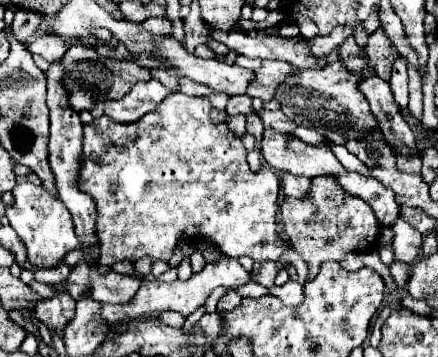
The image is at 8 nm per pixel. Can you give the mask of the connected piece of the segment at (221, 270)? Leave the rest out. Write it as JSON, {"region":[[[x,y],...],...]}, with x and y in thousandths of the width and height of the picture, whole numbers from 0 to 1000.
{"region":[[[505,720],[495,742],[473,742],[459,765],[445,765],[436,782],[427,787],[395,787],[395,793],[372,793],[363,782],[349,787],[326,787],[313,826],[285,849],[285,854],[231,854],[231,877],[244,894],[249,910],[258,905],[276,905],[276,899],[299,899],[299,894],[322,894],[322,888],[354,888],[372,871],[404,871],[413,882],[436,882],[450,860],[459,860],[473,843],[473,826],[491,810],[491,804],[550,804],[555,793],[564,793],[573,782],[568,765],[559,765],[559,754],[546,742],[546,731],[523,725],[523,720]]]}

